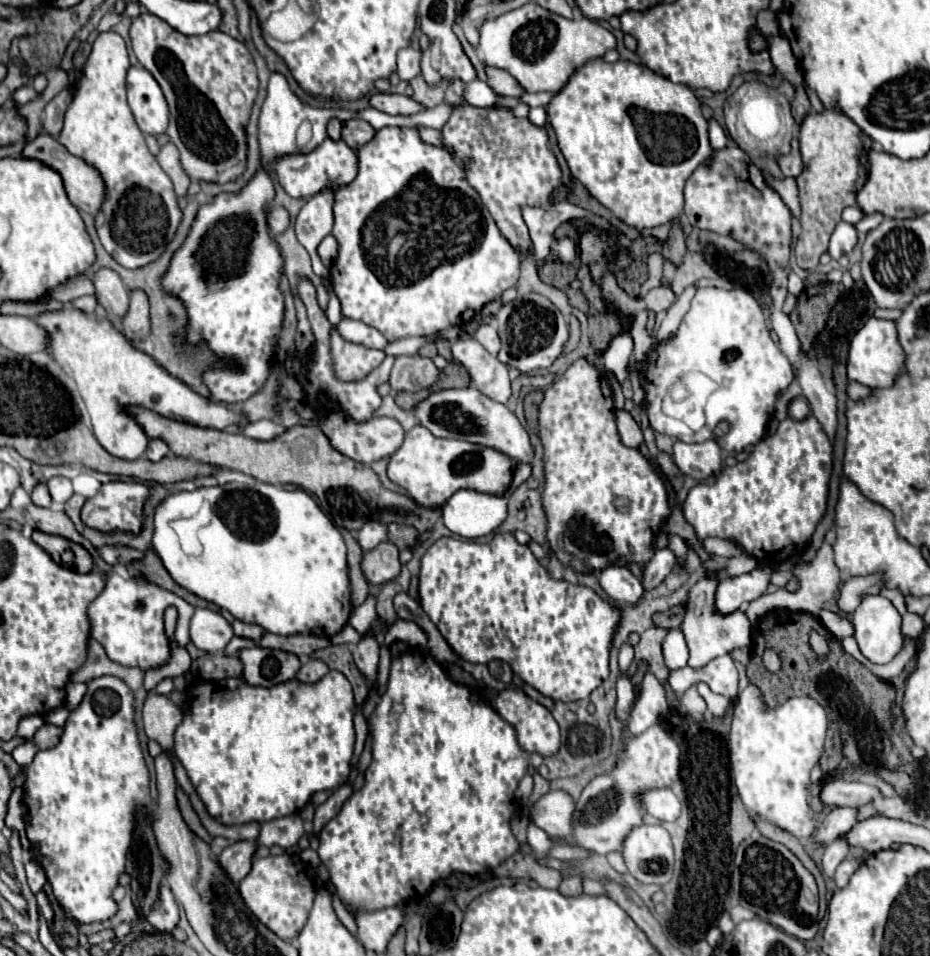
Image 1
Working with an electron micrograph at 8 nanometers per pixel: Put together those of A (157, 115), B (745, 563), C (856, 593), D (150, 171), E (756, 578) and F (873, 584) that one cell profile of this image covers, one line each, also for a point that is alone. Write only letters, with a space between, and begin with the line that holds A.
A
B
C F
D
E

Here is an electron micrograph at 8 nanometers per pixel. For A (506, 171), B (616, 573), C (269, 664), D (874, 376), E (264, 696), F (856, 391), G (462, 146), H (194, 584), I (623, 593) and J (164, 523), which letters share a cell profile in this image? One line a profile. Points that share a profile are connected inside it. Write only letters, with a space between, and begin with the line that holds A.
A G
B I
C
D
E
F
H J

